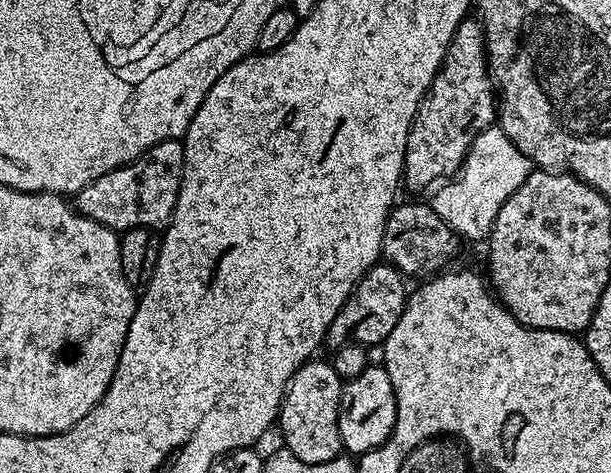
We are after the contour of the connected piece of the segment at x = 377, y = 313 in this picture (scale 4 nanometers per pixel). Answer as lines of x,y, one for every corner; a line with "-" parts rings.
376,264
356,284
356,288
344,300
340,312
336,312
336,320
326,333
325,345
330,348
340,346
364,346
367,348
381,347
386,337
396,328
396,324
402,315
402,309
406,307
408,297
407,279
395,266
389,264

